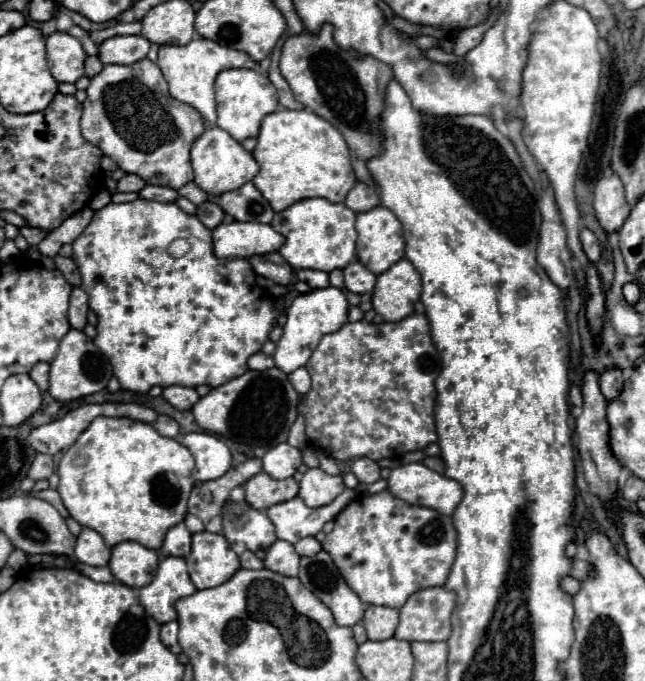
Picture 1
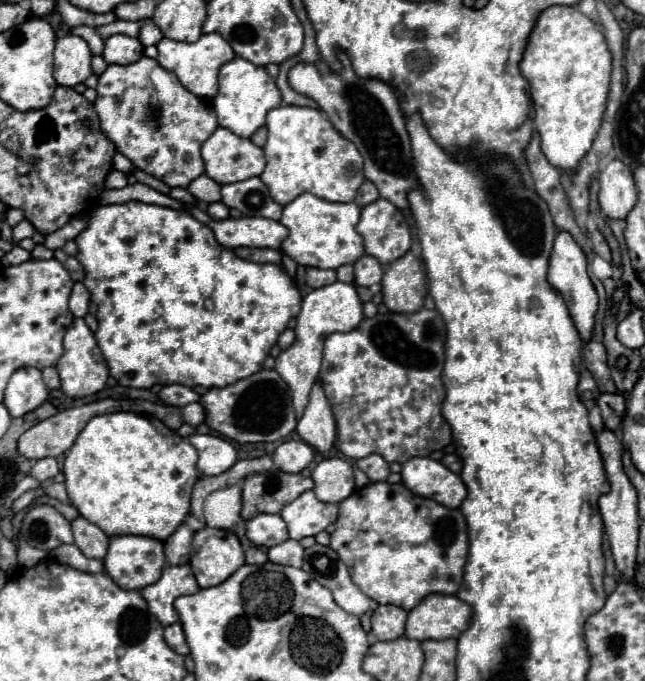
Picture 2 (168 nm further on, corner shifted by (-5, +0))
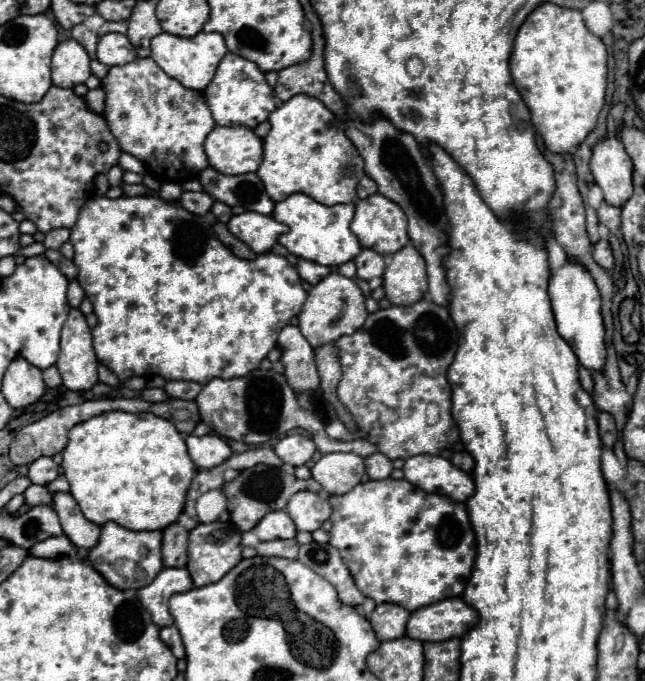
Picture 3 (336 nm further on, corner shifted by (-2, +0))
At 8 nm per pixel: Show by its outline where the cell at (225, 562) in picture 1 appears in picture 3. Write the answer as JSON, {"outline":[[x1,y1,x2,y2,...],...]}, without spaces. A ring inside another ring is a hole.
{"outline":[[212,522,212,524,198,524,190,532,188,542,188,572,196,586,208,586,218,582,226,572,230,572,240,560,242,546,240,546,240,530,232,522]]}

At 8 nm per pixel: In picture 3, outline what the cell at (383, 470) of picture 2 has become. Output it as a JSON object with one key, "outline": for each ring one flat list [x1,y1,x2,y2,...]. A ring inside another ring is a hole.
{"outline":[[374,452,372,456,364,458,364,464,366,464,366,474,370,476,370,480,388,478,392,472,392,462,380,452]]}

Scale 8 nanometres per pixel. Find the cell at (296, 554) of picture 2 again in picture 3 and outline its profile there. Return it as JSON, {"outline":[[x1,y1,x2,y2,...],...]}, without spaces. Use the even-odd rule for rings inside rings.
{"outline":[[270,540,270,542,260,542,256,546,258,556,278,556,278,558,288,558,296,560,298,558,298,542,292,540]]}

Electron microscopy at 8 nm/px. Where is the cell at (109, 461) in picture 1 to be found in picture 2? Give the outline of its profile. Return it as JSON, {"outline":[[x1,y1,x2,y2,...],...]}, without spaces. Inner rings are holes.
{"outline":[[135,412,95,416,67,452,63,474,71,504,83,518,97,524,107,536,137,534,157,540,167,540,167,536,171,536,171,532,175,532,175,528,185,520,189,514,191,488,201,476,197,470,197,450,185,438,167,428,161,420]]}

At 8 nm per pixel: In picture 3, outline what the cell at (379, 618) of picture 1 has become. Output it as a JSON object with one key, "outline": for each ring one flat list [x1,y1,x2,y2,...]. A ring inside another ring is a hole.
{"outline":[[378,604,368,620,376,632,376,638,384,642,384,640,396,640,406,634,408,616,410,612,398,604]]}

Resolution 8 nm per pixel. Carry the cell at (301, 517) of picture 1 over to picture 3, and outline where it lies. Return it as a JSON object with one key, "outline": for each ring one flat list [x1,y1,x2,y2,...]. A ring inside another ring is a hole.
{"outline":[[298,492,290,498,286,512,294,520,298,532,314,532,330,518,332,506,326,496,320,498,316,492]]}

